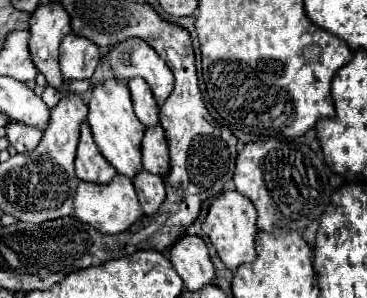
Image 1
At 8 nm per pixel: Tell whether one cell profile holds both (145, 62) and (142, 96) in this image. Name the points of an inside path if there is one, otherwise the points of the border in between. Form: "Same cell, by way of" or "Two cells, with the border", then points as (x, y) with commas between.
Two cells, with the border (127, 82), (136, 77), (145, 80), (151, 87), (153, 96), (157, 101), (158, 107), (160, 107)

